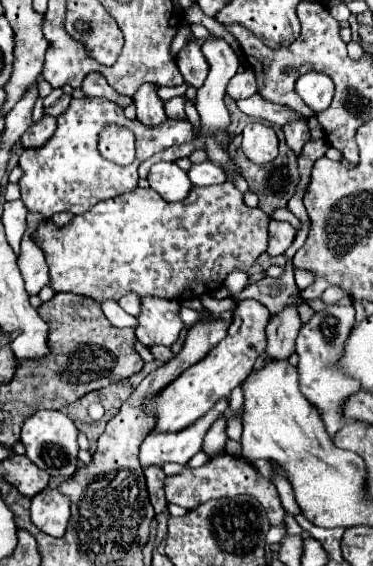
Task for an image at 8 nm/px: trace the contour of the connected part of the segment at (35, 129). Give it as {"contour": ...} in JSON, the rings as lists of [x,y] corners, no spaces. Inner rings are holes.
{"contour":[[[45,115],[45,119],[41,119],[39,123],[35,123],[33,127],[29,127],[29,131],[23,133],[21,137],[21,147],[23,149],[33,149],[33,147],[43,147],[51,135],[55,133],[55,117]]]}

